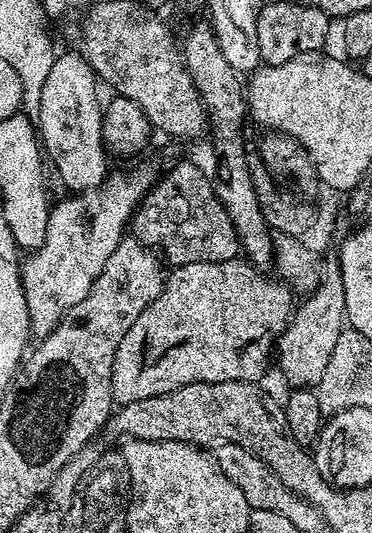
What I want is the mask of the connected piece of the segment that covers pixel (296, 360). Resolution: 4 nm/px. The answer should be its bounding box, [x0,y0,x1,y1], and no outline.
[275,259,347,389]

